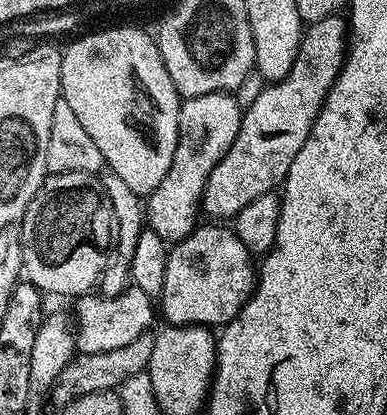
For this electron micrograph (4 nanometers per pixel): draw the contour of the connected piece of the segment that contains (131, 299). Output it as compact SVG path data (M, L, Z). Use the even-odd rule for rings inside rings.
M129 286L128 290L118 293L118 297L106 297L99 293L89 293L79 296L75 300L76 315L74 314L74 330L76 332L76 349L79 354L89 355L90 353L106 353L110 349L122 349L122 345L130 345L134 337L149 330L153 325L152 311L154 315L154 301L142 289Z

